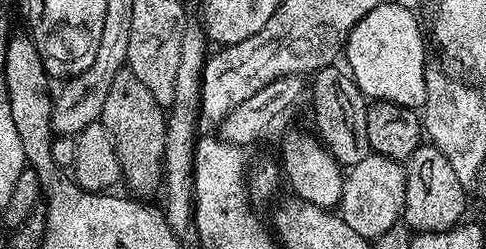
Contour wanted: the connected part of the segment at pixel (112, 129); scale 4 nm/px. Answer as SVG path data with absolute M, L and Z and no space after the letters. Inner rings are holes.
M123 70L116 74L116 78L112 78L112 86L108 86L108 98L104 98L100 122L112 134L122 167L122 180L131 188L129 191L135 197L150 198L157 188L159 191L163 183L166 117L167 113L141 84L140 78L136 78L136 74Z

